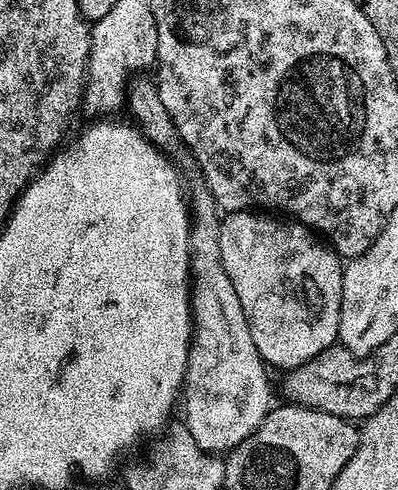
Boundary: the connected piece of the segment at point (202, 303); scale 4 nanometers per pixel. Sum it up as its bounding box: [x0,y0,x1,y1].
[127,74,274,454]

